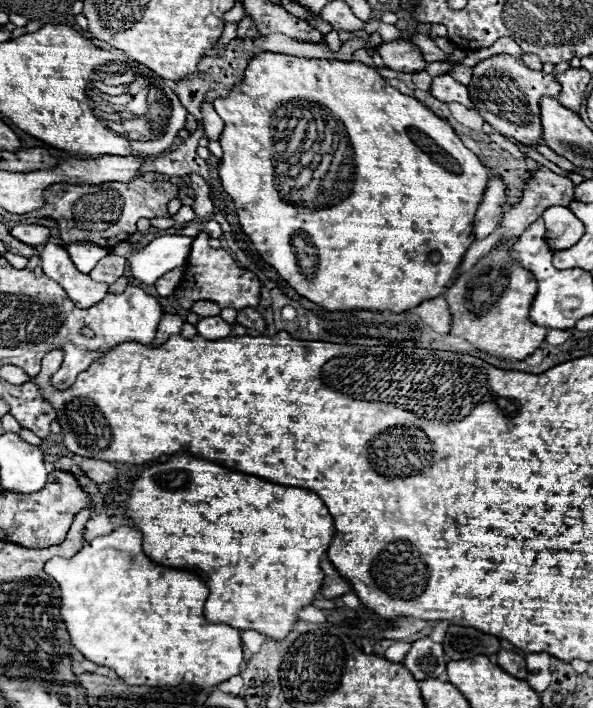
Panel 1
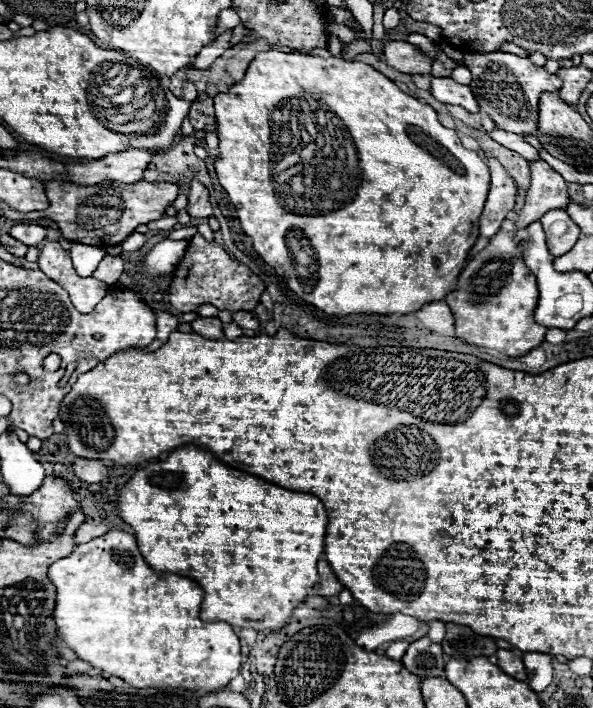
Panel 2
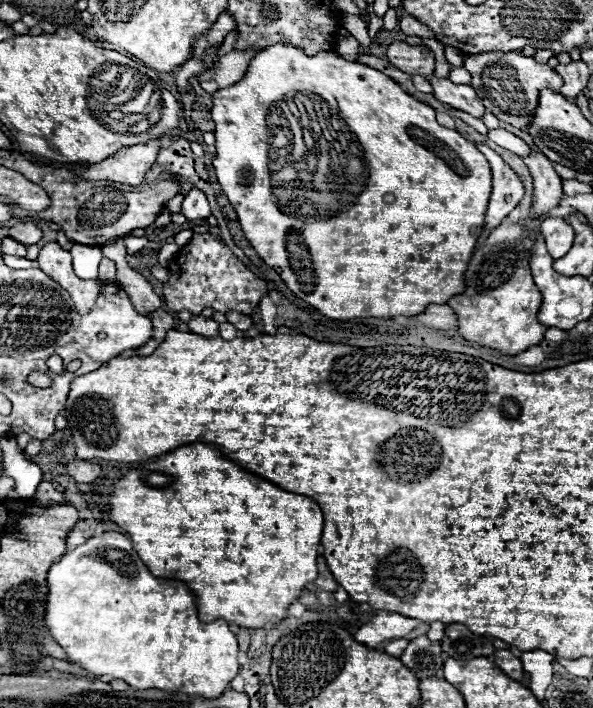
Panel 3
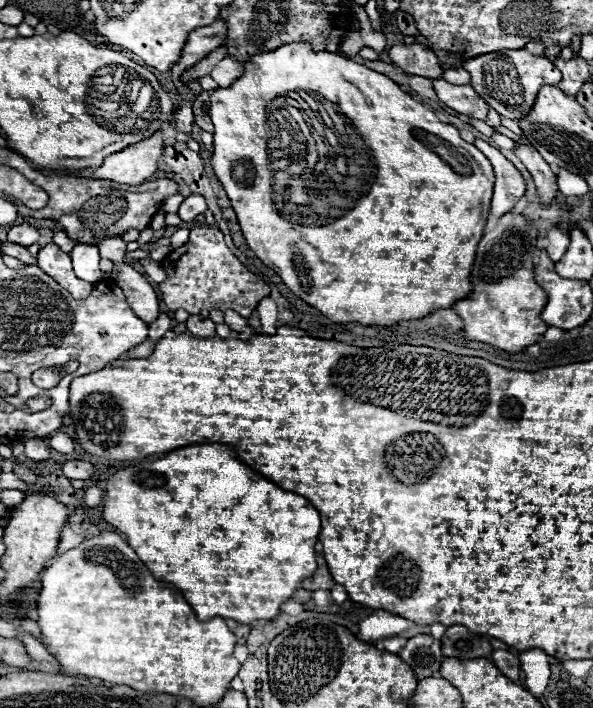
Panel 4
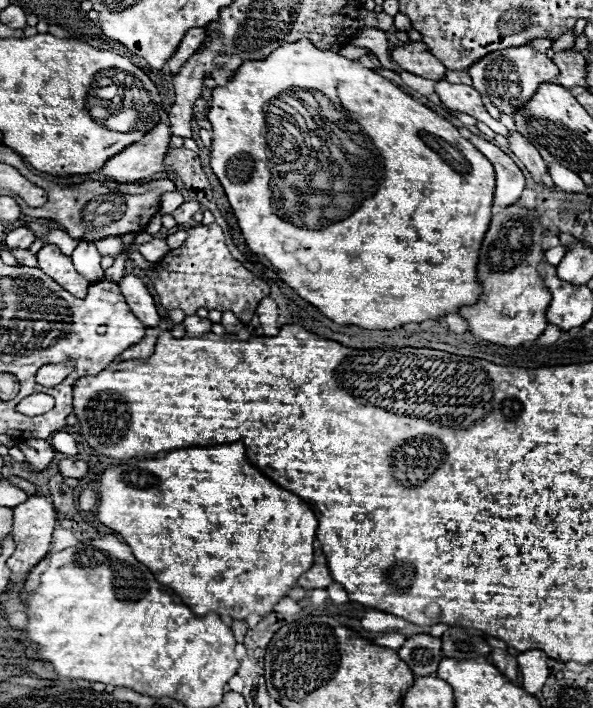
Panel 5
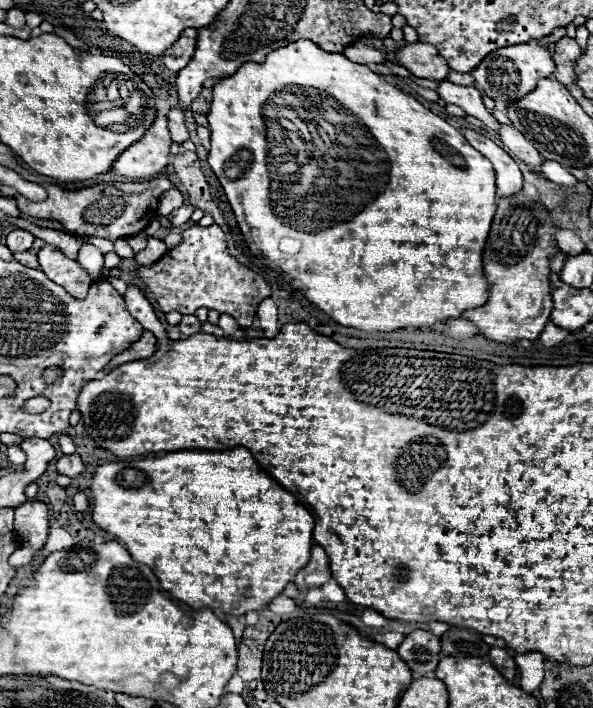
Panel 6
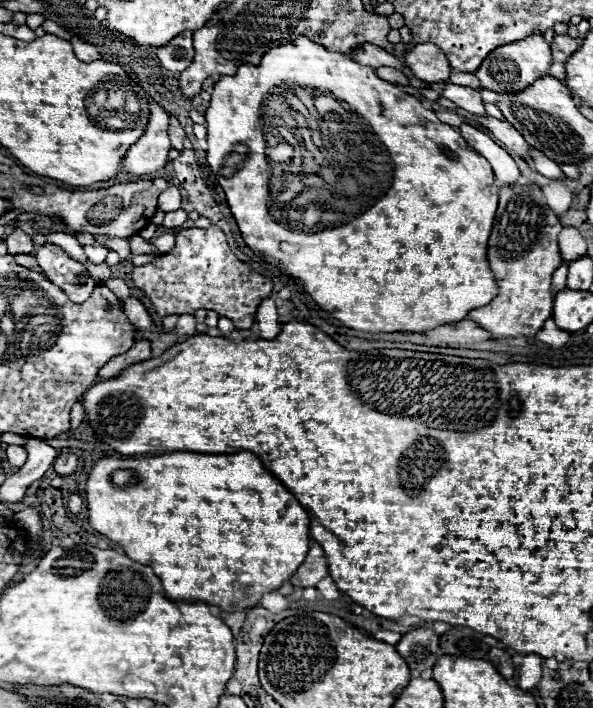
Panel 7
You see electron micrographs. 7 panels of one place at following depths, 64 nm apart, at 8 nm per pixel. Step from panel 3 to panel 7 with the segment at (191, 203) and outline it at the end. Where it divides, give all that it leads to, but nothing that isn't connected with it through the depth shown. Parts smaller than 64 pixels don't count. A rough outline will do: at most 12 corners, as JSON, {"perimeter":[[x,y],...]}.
{"perimeter":[[186,210],[166,212],[162,226],[182,226],[188,220]]}

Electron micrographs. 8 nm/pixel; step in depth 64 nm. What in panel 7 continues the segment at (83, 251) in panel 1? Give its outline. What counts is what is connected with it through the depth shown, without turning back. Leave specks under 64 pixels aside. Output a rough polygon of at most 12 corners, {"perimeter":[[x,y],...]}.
{"perimeter":[[94,242],[84,252],[94,264],[102,264],[108,248]]}

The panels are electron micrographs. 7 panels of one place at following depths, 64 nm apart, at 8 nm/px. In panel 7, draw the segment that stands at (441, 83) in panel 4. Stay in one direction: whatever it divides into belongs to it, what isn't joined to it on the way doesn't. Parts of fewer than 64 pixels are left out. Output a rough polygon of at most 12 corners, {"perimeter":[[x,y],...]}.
{"perimeter":[[446,84],[442,96],[470,114],[482,114],[480,92]]}

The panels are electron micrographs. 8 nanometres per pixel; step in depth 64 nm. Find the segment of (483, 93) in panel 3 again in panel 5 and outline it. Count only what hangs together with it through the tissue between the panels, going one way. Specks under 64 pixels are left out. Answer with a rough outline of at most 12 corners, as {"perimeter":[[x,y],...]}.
{"perimeter":[[528,44],[468,72],[502,114],[522,108],[558,68]]}

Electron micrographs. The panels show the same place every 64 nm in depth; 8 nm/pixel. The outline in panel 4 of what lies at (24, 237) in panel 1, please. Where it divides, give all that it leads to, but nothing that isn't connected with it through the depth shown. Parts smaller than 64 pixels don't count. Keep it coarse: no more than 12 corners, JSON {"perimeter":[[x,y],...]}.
{"perimeter":[[28,224],[14,226],[8,242],[30,246],[40,238]]}

